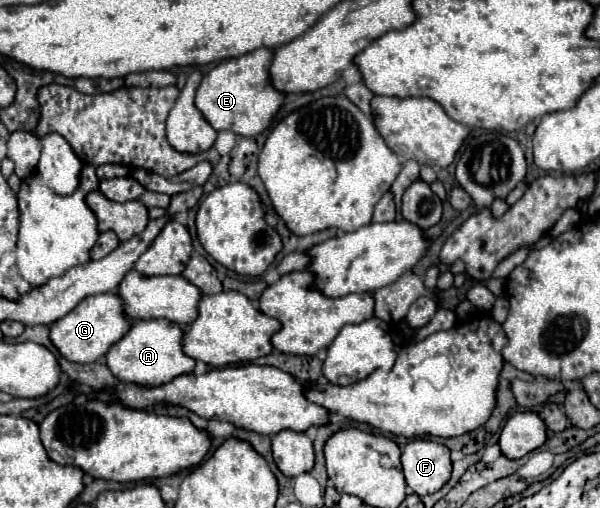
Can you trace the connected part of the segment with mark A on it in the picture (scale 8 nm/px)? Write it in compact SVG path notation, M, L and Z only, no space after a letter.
M132 320L130 330L108 348L106 366L122 382L140 386L160 386L170 382L174 376L194 370L194 360L188 358L182 348L182 328L168 320Z

